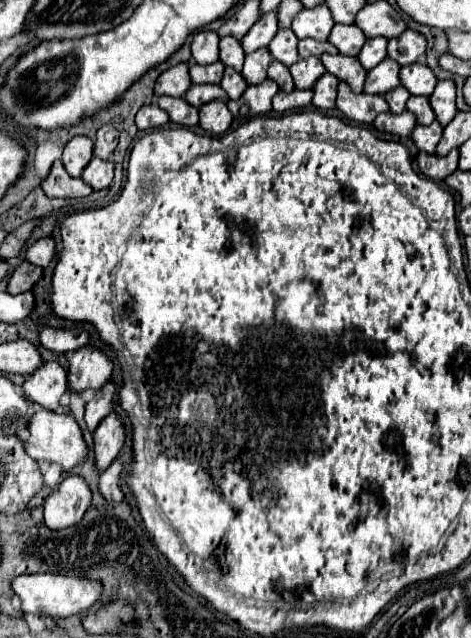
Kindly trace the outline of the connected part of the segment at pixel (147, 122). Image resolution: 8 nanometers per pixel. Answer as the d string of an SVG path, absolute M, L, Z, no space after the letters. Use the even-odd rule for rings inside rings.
M147 105L147 107L139 109L135 123L141 131L155 129L155 127L163 127L165 123L169 123L169 115L165 115L165 111L161 111L161 107L157 107L157 105Z

